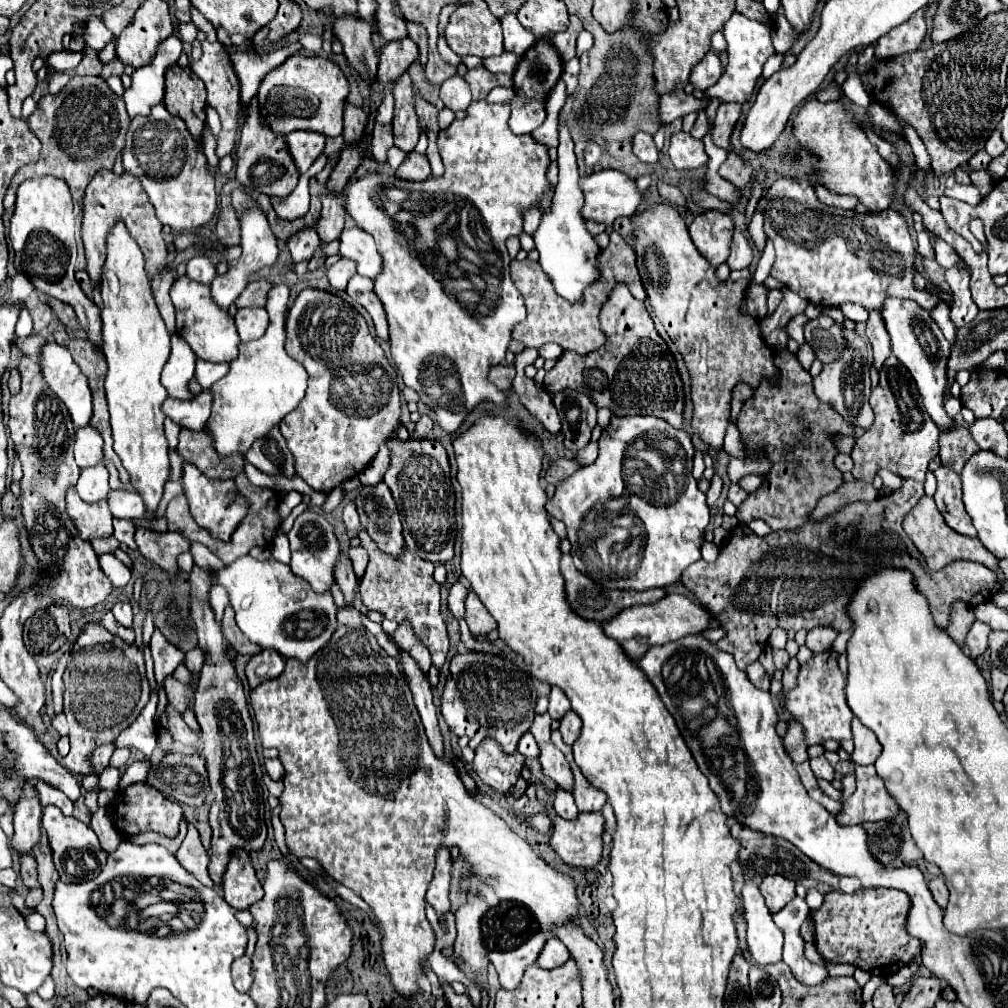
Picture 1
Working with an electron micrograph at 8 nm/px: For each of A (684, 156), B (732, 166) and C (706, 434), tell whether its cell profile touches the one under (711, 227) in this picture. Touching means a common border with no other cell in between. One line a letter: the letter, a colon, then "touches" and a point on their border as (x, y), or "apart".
A: apart
B: apart
C: touches (699, 249)

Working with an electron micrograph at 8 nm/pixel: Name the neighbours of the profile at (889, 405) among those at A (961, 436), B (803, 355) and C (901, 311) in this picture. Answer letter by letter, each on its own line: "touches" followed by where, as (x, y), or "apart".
A: touches (938, 443)
B: apart
C: touches (917, 391)

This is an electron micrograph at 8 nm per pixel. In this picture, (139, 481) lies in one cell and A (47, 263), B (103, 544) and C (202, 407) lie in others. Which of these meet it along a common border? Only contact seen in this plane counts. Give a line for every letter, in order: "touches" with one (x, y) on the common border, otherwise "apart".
A: touches (100, 326)
B: apart
C: touches (162, 406)

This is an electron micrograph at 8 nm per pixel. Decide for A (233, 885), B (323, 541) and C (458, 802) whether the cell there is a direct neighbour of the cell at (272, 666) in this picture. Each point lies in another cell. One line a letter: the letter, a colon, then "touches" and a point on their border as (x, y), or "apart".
A: apart
B: apart
C: touches (271, 678)

